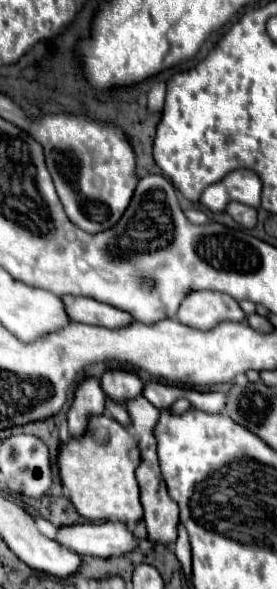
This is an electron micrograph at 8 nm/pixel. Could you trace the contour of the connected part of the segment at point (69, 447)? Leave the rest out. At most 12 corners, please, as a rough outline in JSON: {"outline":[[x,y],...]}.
{"outline":[[108,415],[58,449],[60,481],[88,521],[142,519],[140,453]]}

